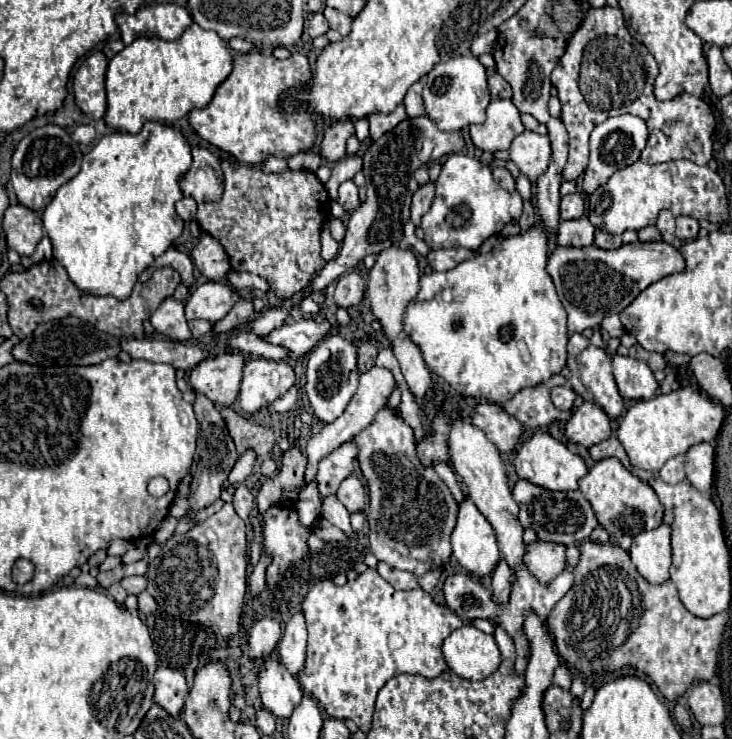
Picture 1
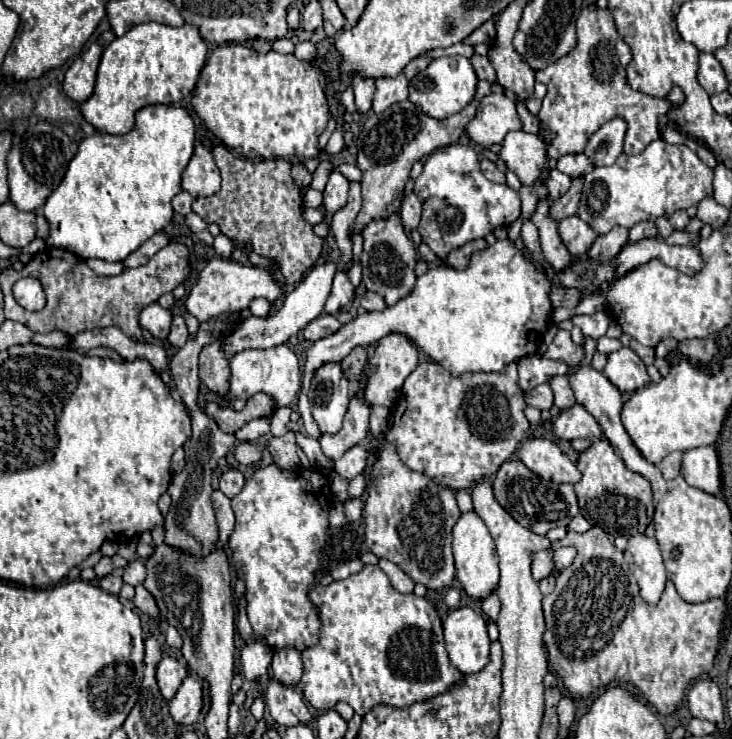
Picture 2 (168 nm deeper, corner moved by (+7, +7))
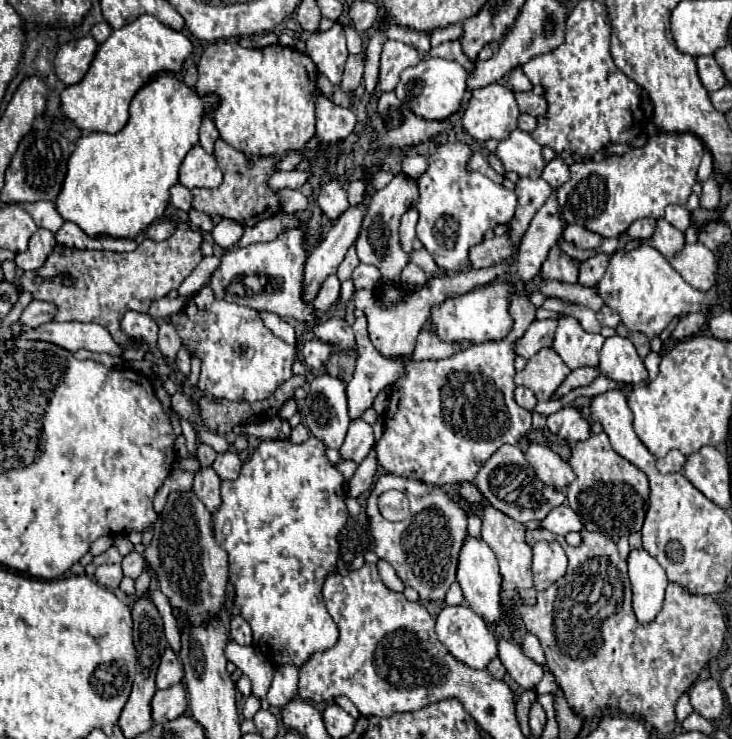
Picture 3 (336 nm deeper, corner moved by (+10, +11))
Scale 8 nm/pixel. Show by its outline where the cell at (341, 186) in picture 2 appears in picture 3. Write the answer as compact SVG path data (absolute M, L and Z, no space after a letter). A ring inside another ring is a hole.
M328 182L320 188L320 196L318 196L318 204L324 210L324 214L330 220L336 220L344 210L348 210L348 192L342 184L338 182Z

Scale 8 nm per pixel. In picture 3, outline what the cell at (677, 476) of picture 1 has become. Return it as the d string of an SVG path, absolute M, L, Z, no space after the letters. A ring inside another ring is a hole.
M670 450L664 458L658 460L658 470L660 470L662 474L680 472L682 466L684 466L684 462L686 462L686 456L684 456L682 452L678 452L678 450Z

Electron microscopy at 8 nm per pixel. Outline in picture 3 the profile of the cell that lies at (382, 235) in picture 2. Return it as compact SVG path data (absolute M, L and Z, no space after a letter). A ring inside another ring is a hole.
M396 174L394 180L380 188L376 196L370 200L368 212L362 222L362 232L354 244L360 262L378 266L378 270L382 272L382 280L392 280L394 284L400 284L400 272L408 264L408 254L404 254L398 244L398 224L402 214L410 208L410 204L416 202L416 196L418 196L416 180L412 180L406 174Z

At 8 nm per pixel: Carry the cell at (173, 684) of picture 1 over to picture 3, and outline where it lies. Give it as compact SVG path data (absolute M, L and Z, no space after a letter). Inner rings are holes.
M166 648L166 652L160 658L160 666L156 674L156 688L160 690L170 688L174 684L180 684L182 678L184 678L184 672L182 672L182 664L178 656L172 652L172 648Z

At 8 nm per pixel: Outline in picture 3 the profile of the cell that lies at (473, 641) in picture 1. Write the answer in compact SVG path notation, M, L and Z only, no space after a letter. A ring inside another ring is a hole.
M468 604L442 608L436 618L436 634L450 654L470 668L486 668L498 656L498 640L492 632L488 632L486 622L472 608L468 608Z

